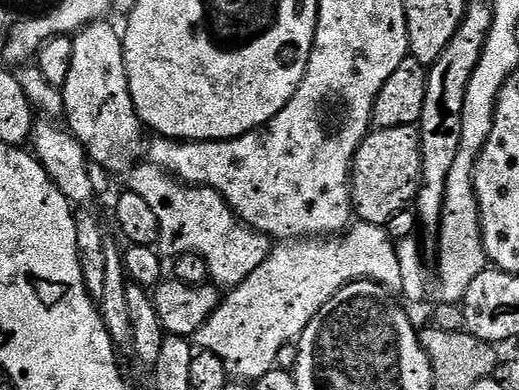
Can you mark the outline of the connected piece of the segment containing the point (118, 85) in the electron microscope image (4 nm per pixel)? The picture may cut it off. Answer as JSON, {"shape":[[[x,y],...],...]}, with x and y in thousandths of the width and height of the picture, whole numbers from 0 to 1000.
{"shape":[[[206,54],[175,59],[143,92],[141,177],[133,177],[133,208],[125,208],[118,228],[121,290],[127,323],[160,374],[173,415],[195,423],[208,444],[245,444],[262,426],[272,397],[272,318],[245,205],[237,95],[210,62]]]}

